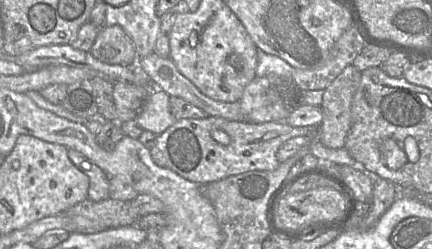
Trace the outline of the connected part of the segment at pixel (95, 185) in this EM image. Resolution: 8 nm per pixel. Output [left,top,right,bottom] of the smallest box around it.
[68,149,110,202]

